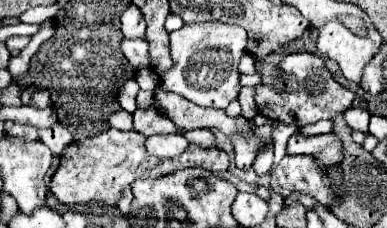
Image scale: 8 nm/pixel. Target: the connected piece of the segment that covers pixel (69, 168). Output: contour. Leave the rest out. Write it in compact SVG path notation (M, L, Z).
M110 128L104 134L68 144L62 154L60 168L52 178L50 192L62 204L68 204L68 206L88 204L92 200L102 202L106 206L116 206L122 198L124 188L130 186L138 178L156 178L156 176L164 176L168 172L180 170L180 168L188 168L188 166L198 166L198 168L210 170L214 174L220 174L220 172L228 170L228 166L230 166L230 156L216 148L202 150L200 146L188 146L180 156L162 160L158 156L152 156L144 144L146 144L144 134L140 134L136 130L122 132L116 128Z

